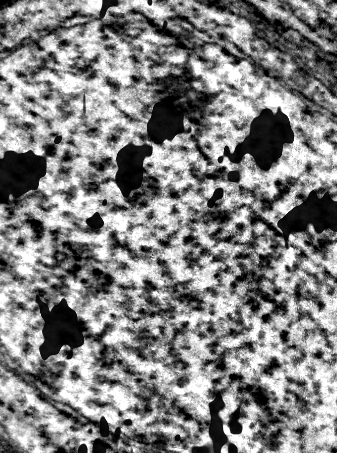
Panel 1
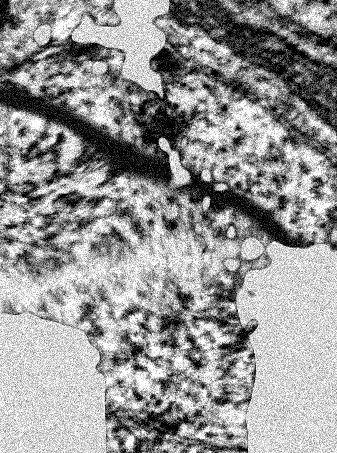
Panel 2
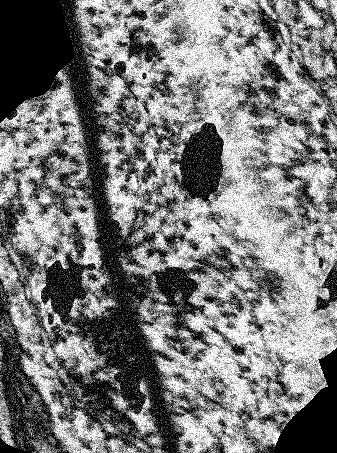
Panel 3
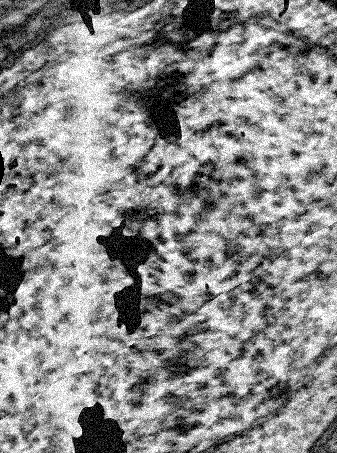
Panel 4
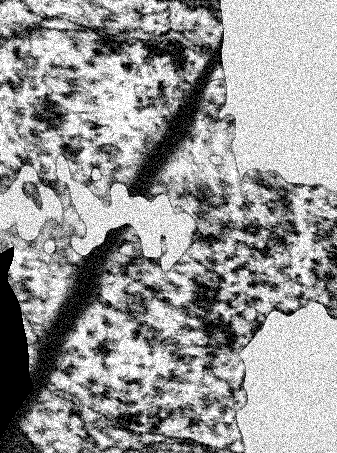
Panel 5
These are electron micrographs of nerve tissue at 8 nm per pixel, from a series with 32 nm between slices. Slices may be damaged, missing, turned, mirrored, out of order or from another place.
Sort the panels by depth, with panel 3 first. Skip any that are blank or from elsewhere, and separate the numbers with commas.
3, 4, 1, 2, 5

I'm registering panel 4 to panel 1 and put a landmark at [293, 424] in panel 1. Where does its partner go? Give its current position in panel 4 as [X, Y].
[37, 433]

